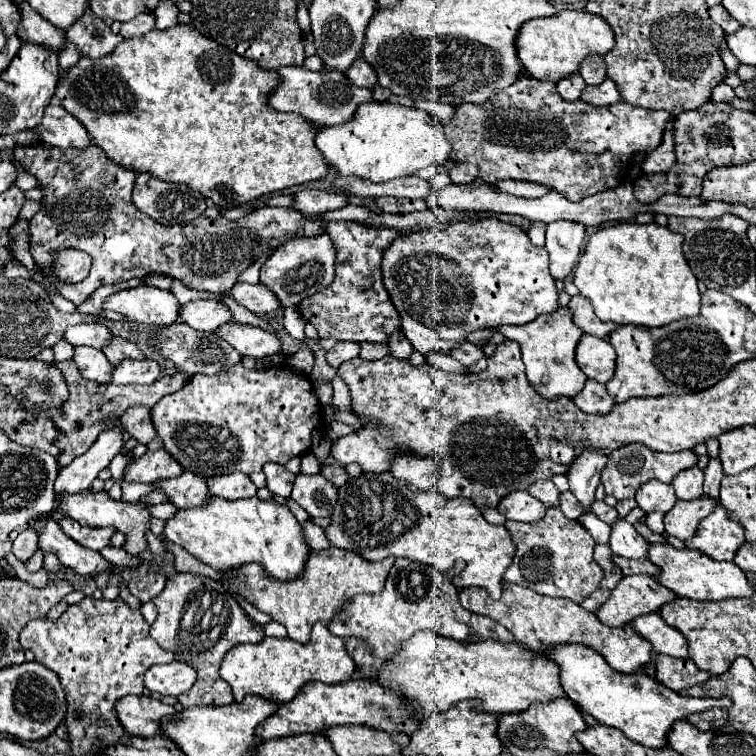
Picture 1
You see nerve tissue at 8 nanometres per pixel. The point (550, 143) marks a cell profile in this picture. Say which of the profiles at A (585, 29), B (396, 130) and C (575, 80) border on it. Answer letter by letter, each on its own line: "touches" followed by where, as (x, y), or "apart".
A: touches (541, 80)
B: touches (446, 137)
C: touches (563, 97)

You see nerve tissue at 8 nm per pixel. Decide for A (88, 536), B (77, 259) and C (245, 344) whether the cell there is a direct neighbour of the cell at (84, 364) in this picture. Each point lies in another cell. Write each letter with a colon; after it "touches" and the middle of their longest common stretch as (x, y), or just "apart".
A: apart
B: apart
C: apart

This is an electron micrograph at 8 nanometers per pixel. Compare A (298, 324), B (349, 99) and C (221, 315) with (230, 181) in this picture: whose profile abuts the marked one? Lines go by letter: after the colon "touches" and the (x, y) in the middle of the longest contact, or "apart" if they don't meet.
A: apart
B: touches (289, 111)
C: apart

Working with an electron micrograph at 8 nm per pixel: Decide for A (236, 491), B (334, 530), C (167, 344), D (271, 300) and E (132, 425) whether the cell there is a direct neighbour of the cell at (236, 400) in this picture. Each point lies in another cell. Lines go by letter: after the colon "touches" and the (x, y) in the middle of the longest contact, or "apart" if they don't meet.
A: touches (229, 473)
B: apart
C: touches (215, 374)
D: apart
E: touches (152, 424)

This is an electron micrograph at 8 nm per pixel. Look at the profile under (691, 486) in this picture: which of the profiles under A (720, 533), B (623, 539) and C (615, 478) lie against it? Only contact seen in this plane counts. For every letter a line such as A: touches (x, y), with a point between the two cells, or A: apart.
A: apart
B: apart
C: touches (681, 471)

